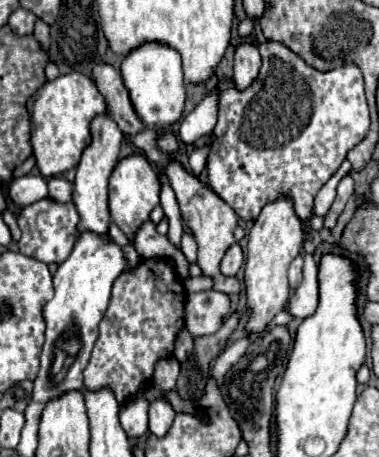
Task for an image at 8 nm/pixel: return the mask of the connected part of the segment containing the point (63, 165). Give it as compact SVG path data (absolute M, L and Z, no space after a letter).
M78 71L46 81L32 99L32 151L40 173L50 179L78 165L86 141L90 143L90 121L106 111L106 101L94 81Z

